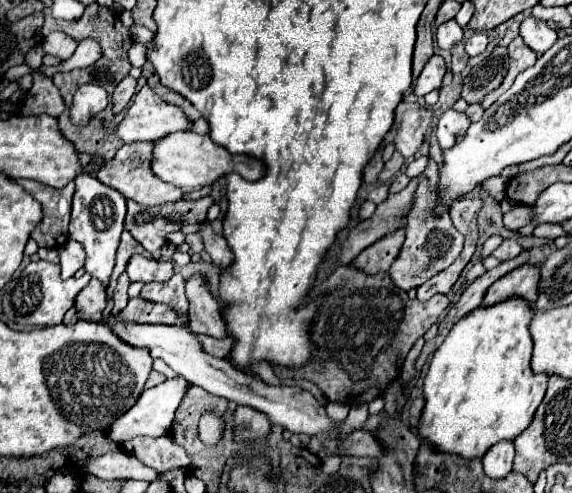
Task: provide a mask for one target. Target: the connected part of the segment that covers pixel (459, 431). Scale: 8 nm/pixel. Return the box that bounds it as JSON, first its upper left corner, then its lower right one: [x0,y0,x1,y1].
[417,297,547,459]

